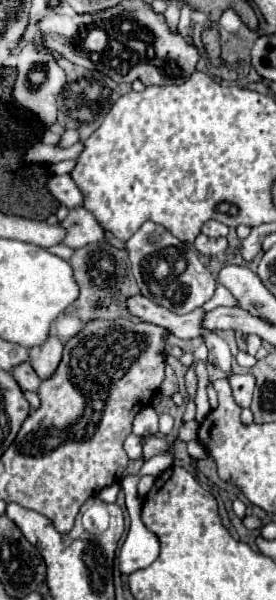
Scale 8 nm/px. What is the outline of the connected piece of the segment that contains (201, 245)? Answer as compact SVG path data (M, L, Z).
M200 233L200 235L196 237L196 241L194 241L194 247L196 247L198 253L202 253L202 255L206 255L206 257L214 257L214 255L226 251L228 241L226 241L224 237L212 239L212 237L206 237L206 235Z

